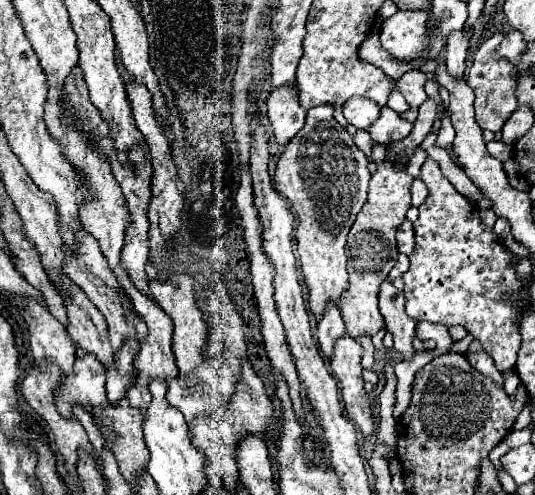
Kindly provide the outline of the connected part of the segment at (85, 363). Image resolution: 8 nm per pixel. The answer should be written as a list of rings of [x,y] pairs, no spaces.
[[[96,358],[76,360],[74,376],[64,376],[64,386],[60,386],[60,398],[56,400],[60,414],[64,418],[74,418],[74,406],[82,406],[94,420],[96,408],[108,406],[106,398],[106,370],[96,362]]]

